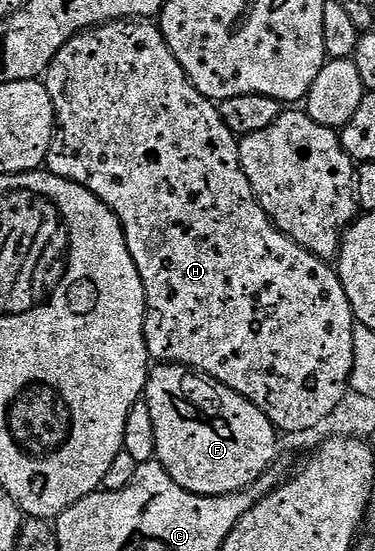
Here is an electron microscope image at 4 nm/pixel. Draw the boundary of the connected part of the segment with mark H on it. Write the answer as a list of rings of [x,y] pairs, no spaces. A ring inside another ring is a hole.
[[[123,20],[105,22],[92,30],[77,34],[68,44],[56,52],[52,64],[46,69],[44,85],[54,105],[54,139],[50,142],[45,169],[64,180],[72,180],[88,192],[92,192],[118,217],[128,244],[128,252],[140,272],[140,280],[146,293],[146,319],[144,320],[144,340],[151,359],[158,364],[189,366],[208,378],[215,378],[220,384],[232,388],[244,396],[268,420],[275,430],[288,436],[292,432],[312,429],[337,405],[341,404],[350,390],[350,377],[353,368],[353,330],[356,319],[348,304],[344,284],[338,279],[337,269],[327,259],[318,258],[293,242],[286,234],[281,234],[271,222],[270,217],[260,208],[244,176],[240,156],[239,139],[230,131],[228,124],[220,116],[218,106],[205,98],[191,84],[176,56],[168,48],[166,37],[161,29],[150,20]]]

